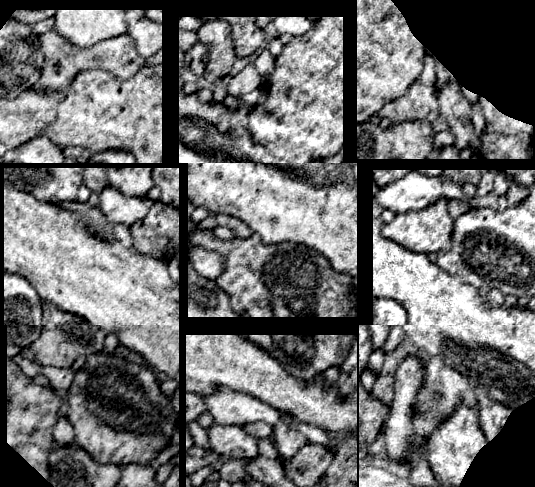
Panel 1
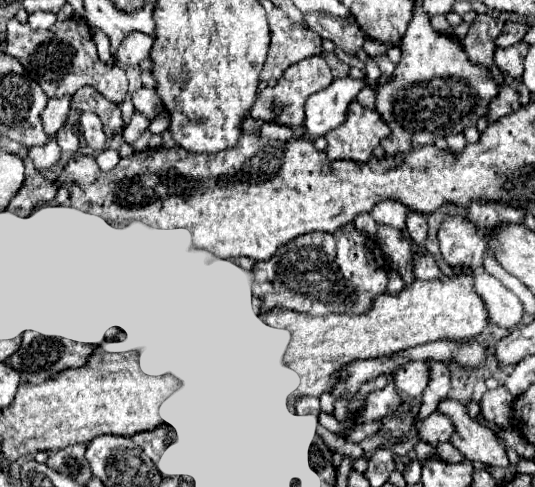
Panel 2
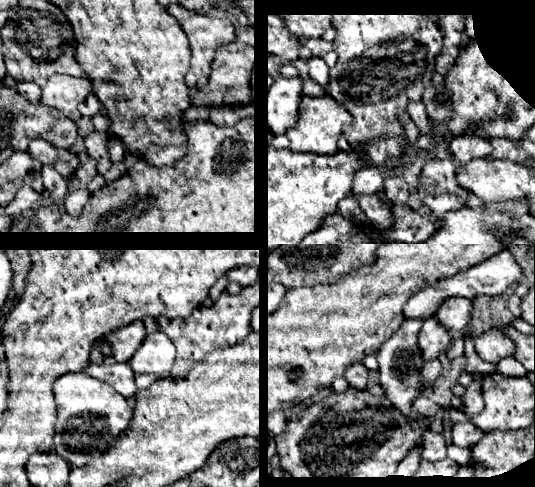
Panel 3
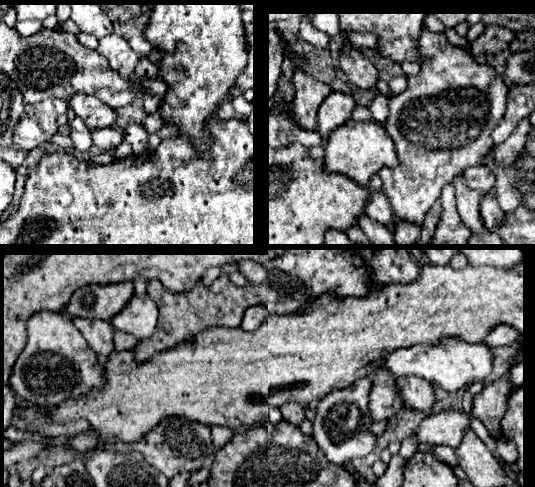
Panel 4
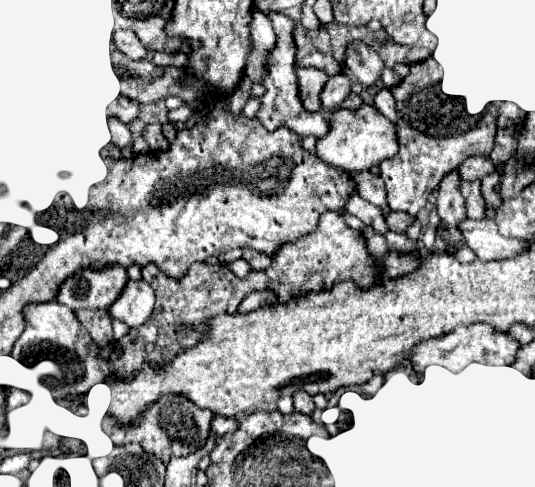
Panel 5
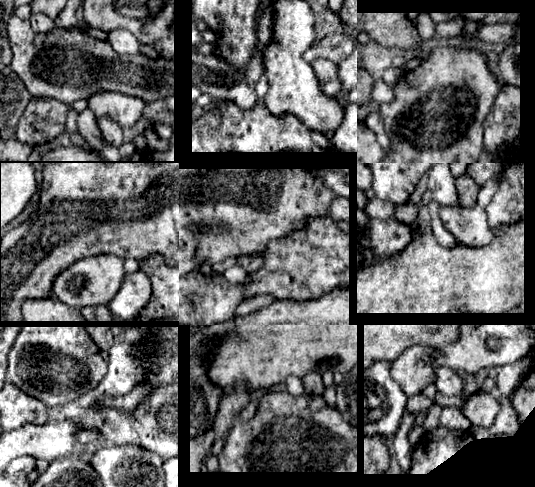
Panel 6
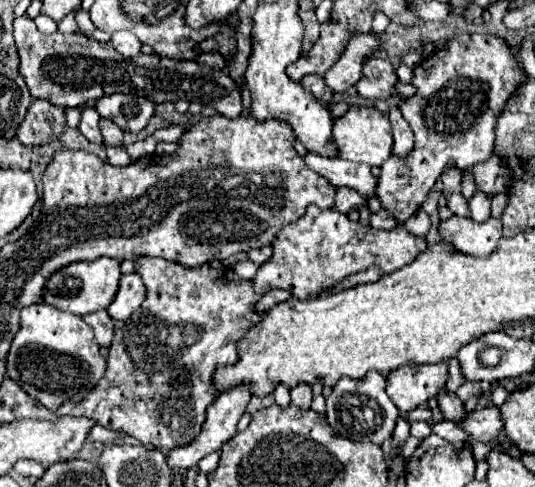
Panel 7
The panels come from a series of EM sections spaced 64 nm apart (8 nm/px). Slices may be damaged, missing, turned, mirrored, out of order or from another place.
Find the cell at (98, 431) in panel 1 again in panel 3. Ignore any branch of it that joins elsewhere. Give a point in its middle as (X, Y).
(345, 448)

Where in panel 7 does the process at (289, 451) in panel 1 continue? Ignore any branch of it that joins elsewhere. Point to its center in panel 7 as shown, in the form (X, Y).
(451, 407)

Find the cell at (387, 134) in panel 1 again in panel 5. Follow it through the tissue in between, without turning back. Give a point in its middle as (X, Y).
(311, 81)

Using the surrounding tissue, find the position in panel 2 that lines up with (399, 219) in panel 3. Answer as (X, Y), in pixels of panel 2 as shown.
(405, 250)

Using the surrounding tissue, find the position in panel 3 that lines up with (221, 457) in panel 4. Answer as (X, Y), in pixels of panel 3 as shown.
(285, 441)

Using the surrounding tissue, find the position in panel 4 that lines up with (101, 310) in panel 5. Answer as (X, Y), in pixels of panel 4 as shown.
(104, 321)

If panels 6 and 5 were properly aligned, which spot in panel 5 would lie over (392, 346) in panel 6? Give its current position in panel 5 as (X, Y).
(385, 359)

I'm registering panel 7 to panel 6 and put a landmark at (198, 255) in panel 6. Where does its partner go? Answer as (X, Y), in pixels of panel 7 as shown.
(206, 249)

